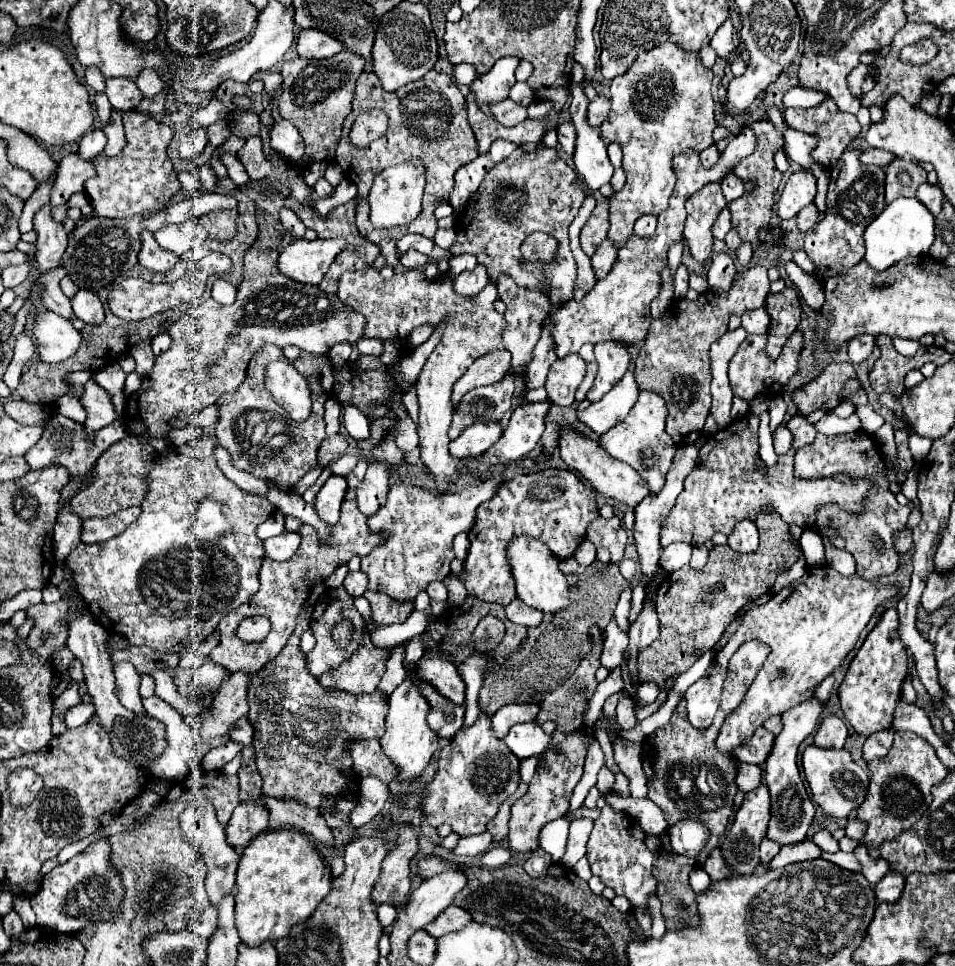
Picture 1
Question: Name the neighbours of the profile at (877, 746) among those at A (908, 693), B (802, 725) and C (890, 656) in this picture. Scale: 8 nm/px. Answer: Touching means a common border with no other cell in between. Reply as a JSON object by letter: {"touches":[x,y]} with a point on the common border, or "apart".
{"A":"apart","B":"apart","C":{"touches":[878,731]}}

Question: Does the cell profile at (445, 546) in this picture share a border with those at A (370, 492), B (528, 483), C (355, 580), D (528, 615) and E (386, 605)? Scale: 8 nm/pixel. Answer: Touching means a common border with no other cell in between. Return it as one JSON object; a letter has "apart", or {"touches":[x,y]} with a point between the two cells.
{"A":{"touches":[383,505]},"B":{"touches":[484,502]},"C":{"touches":[366,575]},"D":"apart","E":{"touches":[389,596]}}

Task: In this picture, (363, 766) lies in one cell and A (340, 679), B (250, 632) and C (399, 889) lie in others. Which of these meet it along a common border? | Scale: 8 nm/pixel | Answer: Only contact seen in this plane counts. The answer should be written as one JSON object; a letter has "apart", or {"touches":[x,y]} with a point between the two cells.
{"A":"apart","B":"apart","C":"apart"}

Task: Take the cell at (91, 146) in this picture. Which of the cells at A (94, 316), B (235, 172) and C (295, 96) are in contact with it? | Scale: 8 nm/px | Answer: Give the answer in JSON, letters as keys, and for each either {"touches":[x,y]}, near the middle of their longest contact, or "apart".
{"A":"apart","B":"apart","C":"apart"}

